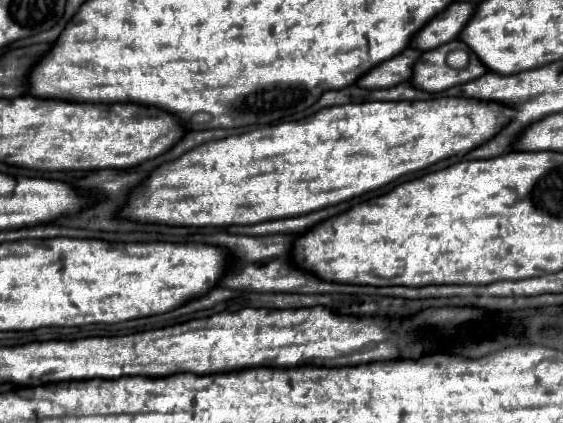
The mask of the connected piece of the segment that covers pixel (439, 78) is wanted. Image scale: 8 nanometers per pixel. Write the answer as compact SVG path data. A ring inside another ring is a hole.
M452 41L446 45L440 45L432 51L426 51L424 57L420 57L420 65L416 65L416 75L412 77L412 83L424 91L436 93L436 91L446 91L454 85L462 85L468 81L474 81L488 73L486 65L476 57L472 49L464 41ZM454 49L464 49L470 55L470 63L464 71L450 71L446 65L446 55Z

